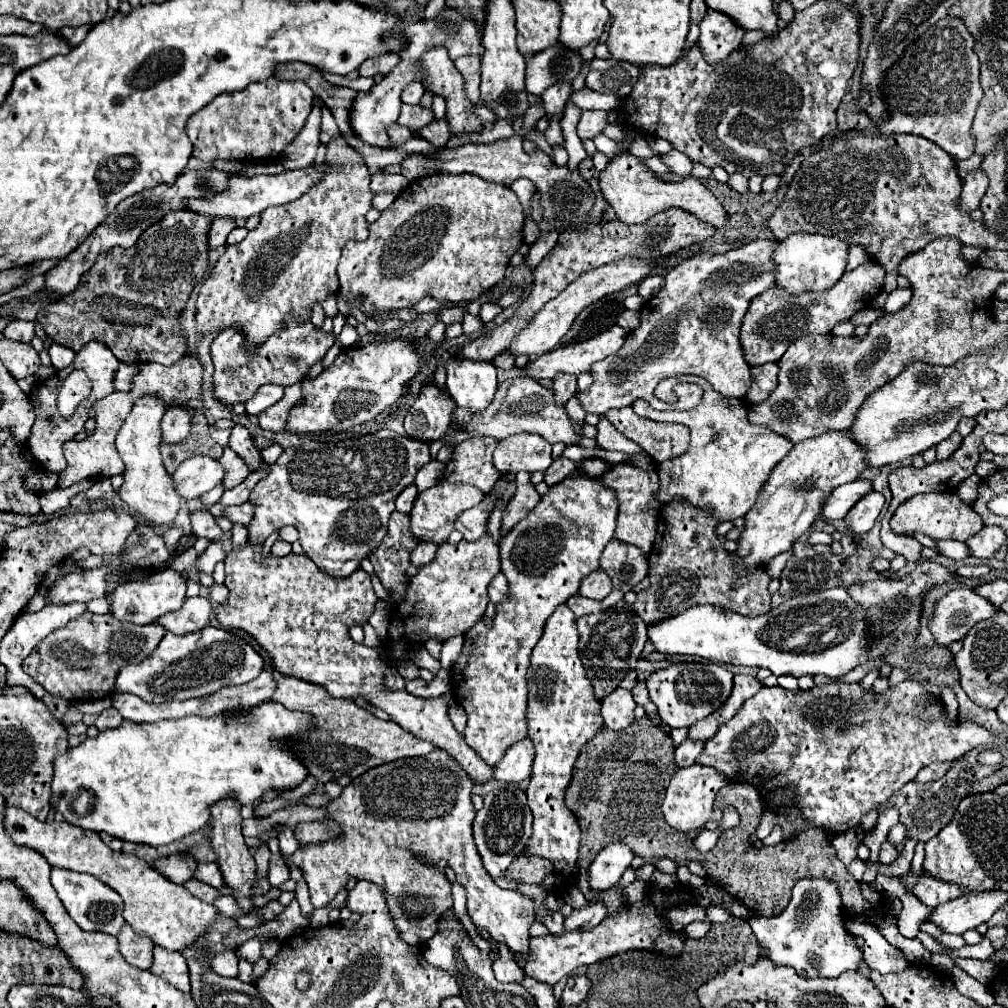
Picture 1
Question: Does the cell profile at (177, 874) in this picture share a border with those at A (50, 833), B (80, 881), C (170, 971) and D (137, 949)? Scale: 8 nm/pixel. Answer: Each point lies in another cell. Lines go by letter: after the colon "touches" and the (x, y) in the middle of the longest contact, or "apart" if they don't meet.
A: touches (167, 877)
B: apart
C: apart
D: apart

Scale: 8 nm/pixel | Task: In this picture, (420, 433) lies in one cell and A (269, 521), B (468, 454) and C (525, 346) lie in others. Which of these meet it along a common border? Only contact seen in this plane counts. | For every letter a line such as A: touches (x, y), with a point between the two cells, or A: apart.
A: touches (417, 439)
B: apart
C: apart

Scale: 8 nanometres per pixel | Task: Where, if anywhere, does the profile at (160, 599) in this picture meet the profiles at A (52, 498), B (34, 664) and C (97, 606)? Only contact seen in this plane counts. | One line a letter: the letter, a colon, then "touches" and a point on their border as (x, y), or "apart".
A: apart
B: touches (131, 622)
C: touches (109, 605)

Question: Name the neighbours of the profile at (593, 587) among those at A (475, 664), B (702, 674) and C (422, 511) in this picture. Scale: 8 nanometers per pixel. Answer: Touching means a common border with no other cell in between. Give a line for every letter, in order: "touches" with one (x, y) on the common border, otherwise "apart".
A: touches (583, 578)
B: apart
C: apart

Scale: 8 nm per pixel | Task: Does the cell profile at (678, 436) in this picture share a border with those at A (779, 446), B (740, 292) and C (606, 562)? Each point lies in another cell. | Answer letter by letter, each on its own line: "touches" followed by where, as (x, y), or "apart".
A: touches (666, 422)
B: touches (617, 408)
C: apart

